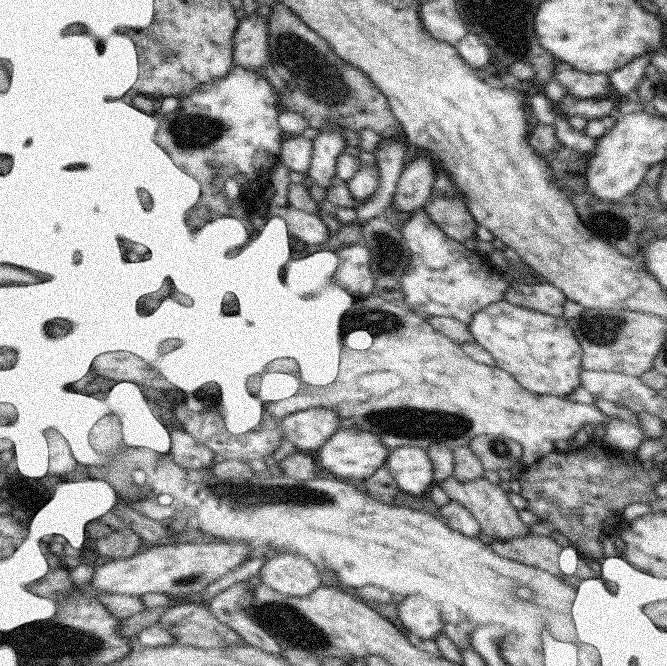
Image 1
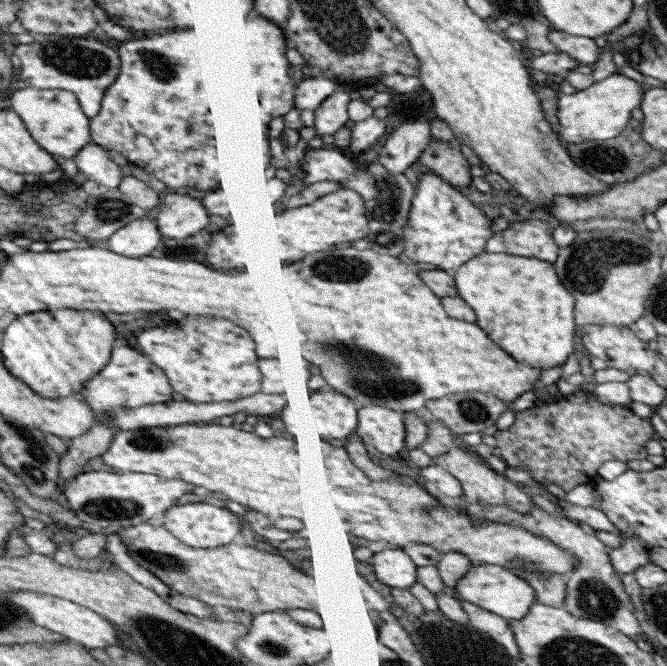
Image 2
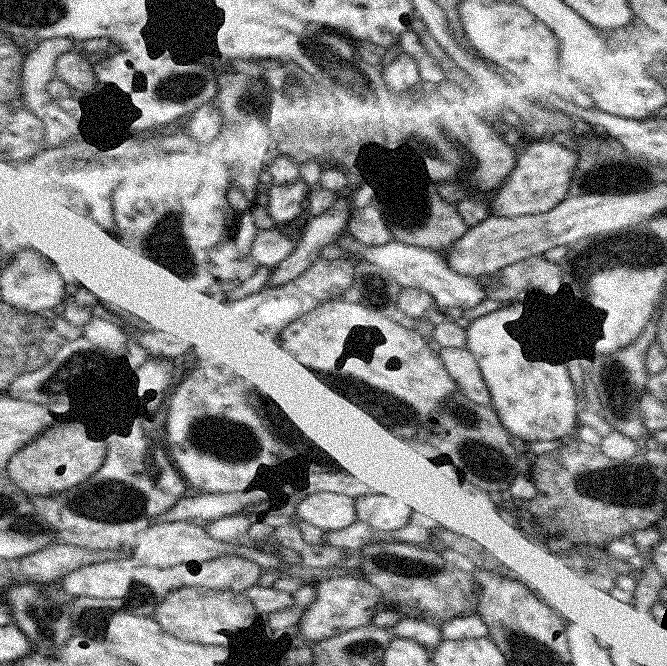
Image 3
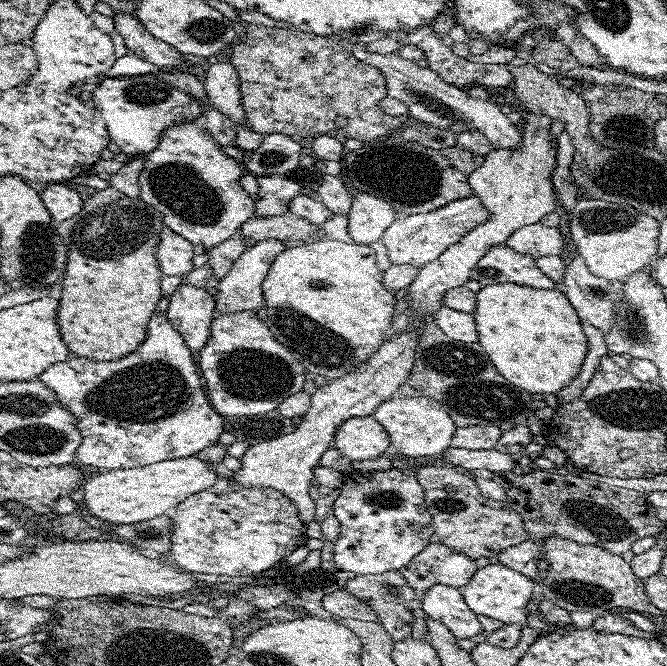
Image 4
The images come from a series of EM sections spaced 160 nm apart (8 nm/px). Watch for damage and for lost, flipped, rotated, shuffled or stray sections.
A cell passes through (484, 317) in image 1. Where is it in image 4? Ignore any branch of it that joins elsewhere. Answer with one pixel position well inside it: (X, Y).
(538, 338)

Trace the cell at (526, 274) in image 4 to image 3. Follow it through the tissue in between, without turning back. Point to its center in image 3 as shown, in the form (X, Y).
(415, 267)

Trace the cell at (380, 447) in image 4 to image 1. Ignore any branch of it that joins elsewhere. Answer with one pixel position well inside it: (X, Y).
(351, 453)

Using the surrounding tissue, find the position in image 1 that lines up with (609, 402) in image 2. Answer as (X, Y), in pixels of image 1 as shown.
(622, 444)

